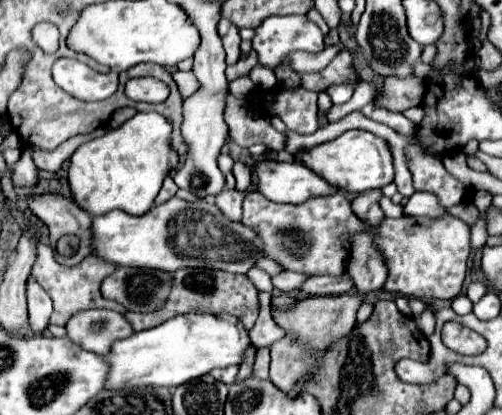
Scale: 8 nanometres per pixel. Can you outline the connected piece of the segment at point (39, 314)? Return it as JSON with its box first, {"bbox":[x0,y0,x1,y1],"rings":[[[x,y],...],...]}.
{"bbox":[27,277,51,333],"rings":[[[29,277],[27,281],[27,305],[29,305],[29,327],[35,333],[43,333],[49,317],[51,317],[51,297],[43,291],[43,287]]]}

